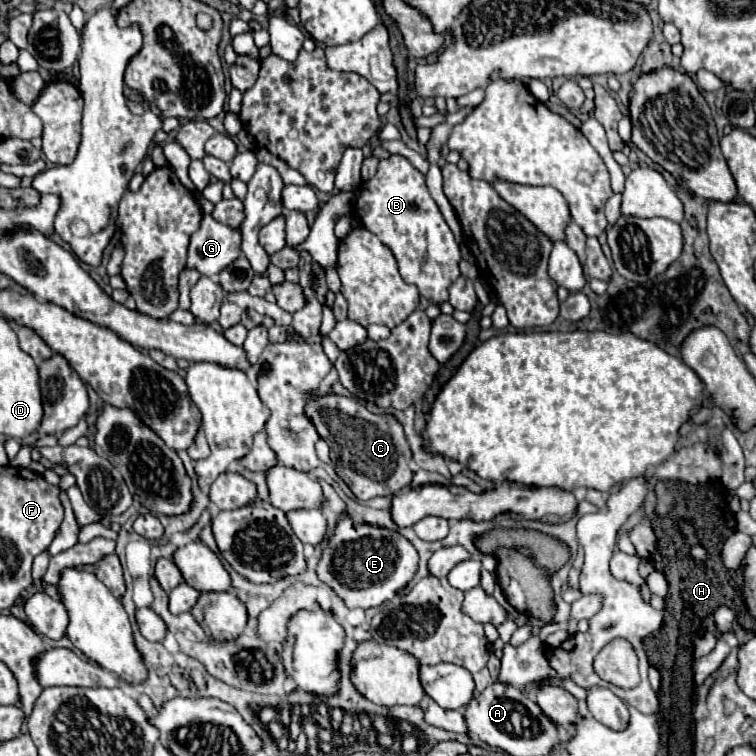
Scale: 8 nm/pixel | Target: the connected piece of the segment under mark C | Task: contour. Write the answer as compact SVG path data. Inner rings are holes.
M314 394L314 398L310 398L310 402L306 404L306 416L314 422L320 438L324 438L330 446L330 458L332 462L336 462L334 470L336 474L348 484L348 488L354 492L356 498L360 500L370 500L376 496L388 496L388 494L396 494L402 488L410 486L412 482L412 470L408 466L412 454L410 454L410 446L406 442L404 430L400 426L400 422L390 416L390 414L372 414L364 404L356 402L354 398L348 396L340 396L340 394Z

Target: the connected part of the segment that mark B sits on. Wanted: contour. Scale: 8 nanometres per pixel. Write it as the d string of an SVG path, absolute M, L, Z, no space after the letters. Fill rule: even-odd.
M396 154L380 160L374 178L362 182L358 190L354 214L366 230L376 234L392 250L406 284L418 286L420 294L434 304L448 300L448 286L460 276L460 246L426 188L426 176L410 160Z

